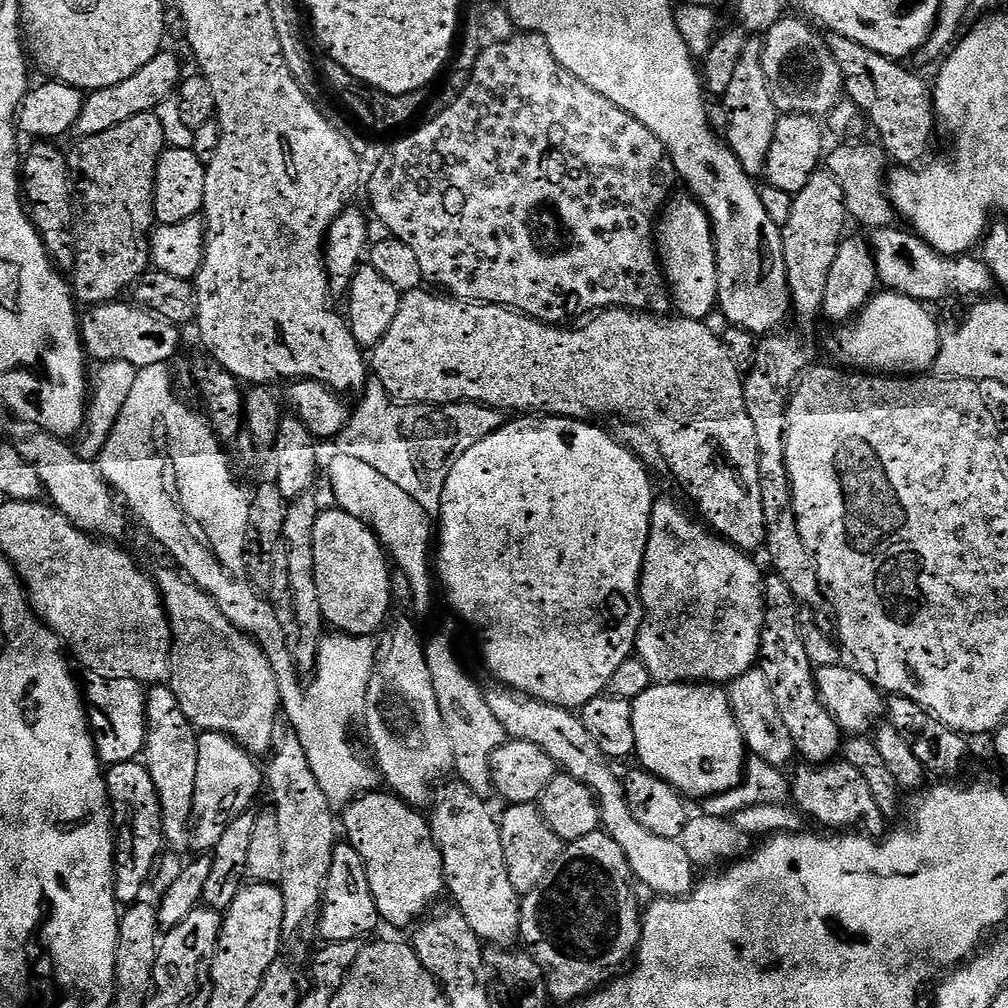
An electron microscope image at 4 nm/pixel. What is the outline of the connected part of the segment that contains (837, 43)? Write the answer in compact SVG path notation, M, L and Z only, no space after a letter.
M832 34L827 37L827 41L828 48L844 75L847 99L863 115L864 112L868 115L869 122L880 135L878 140L885 153L897 165L919 165L932 144L932 131L938 128L929 81L927 84L922 77L907 72L903 63L891 60L889 56L883 56L874 50L866 50L866 46L858 46L858 42L845 36Z

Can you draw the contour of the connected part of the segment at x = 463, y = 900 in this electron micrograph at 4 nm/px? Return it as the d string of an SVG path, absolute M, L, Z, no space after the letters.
M459 782L437 787L430 805L430 823L436 845L444 863L447 891L452 892L455 907L470 922L481 942L492 946L508 946L520 935L521 893L514 890L510 874L506 874L506 858L502 854L502 834L497 813L488 809L489 801L474 794Z

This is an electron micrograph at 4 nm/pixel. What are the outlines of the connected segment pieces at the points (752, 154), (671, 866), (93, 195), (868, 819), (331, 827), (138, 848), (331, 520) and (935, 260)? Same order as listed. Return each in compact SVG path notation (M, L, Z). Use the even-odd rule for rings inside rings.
M749 39L746 49L746 59L738 62L738 70L734 74L734 78L730 81L730 90L726 90L726 94L722 97L724 104L724 112L728 115L728 136L726 135L726 143L732 152L738 158L738 162L742 162L742 170L746 170L746 174L753 178L764 176L764 167L766 166L766 158L770 158L770 142L774 142L774 130L778 113L776 103L772 97L772 86L766 78L766 70L756 66L760 62L760 54L762 44L759 39ZM748 63L753 64L753 68L748 68Z
M496 686L493 692L487 693L490 710L494 710L494 718L502 722L505 737L513 740L529 740L534 742L556 764L557 769L567 775L578 778L596 795L596 804L600 807L600 822L603 831L608 833L618 846L622 846L622 854L626 854L633 877L640 884L650 886L657 897L687 896L694 887L692 872L694 865L679 840L667 840L642 826L634 818L630 806L626 803L624 781L615 776L608 767L608 757L598 750L598 742L590 738L586 726L575 711L560 708L557 704L545 704L526 696L523 692L513 692L511 688Z
M143 112L142 114L134 114L130 118L126 118L126 122L112 127L111 130L102 130L102 134L85 136L79 142L81 144L73 152L69 151L67 153L68 166L71 168L74 177L74 196L78 201L78 215L74 220L76 265L70 269L70 283L73 293L81 305L95 306L97 304L110 304L119 301L123 297L120 296L123 292L125 295L125 293L132 289L140 281L142 274L149 271L150 265L152 264L152 234L154 225L156 224L156 211L154 210L156 171L158 170L158 162L164 153L166 141L159 115L156 112Z
M833 762L819 766L800 766L796 772L796 777L792 776L791 799L795 807L800 810L805 817L817 820L820 824L825 824L828 830L856 830L861 824L865 833L873 837L880 838L885 835L886 818L882 810L878 810L878 802L874 802L874 793L871 792L866 778L854 770L854 766L843 762Z
M286 728L277 733L269 759L266 782L274 796L273 807L278 814L283 840L283 870L279 883L286 903L283 928L285 937L291 938L317 917L322 906L333 850L338 843L338 820L334 818L334 806L310 769L309 759L295 731Z
M139 759L113 764L107 769L108 800L112 804L112 826L116 838L116 899L121 905L137 903L152 876L156 855L166 841L154 778Z
M335 506L329 508L329 512L328 509L321 511L314 522L314 574L318 582L322 614L333 629L350 636L372 636L383 626L388 616L388 607L394 601L394 576L388 573L389 557L384 545L367 524Z
M877 228L870 236L876 263L876 279L887 291L929 302L928 300L940 300L943 296L984 298L994 288L992 275L983 260L972 254L944 256L941 252L934 251L915 232L901 228Z

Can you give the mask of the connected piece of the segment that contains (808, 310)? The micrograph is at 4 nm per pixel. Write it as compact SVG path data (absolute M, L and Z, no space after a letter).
M817 170L802 191L793 195L790 222L782 226L782 254L786 258L790 308L804 324L823 313L826 278L830 274L830 266L834 266L834 254L838 254L838 246L846 235L844 227L847 224L850 224L850 217L842 186L838 186L827 170Z

